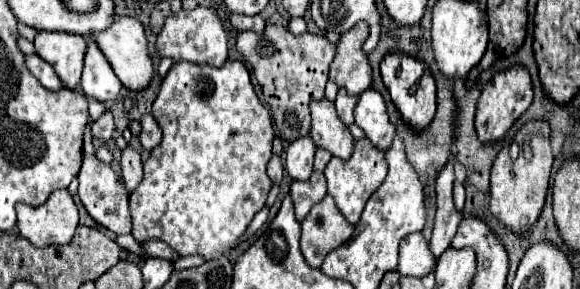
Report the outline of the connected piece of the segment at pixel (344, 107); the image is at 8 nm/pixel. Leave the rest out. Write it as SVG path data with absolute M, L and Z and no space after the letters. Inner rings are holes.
M339 88L335 108L337 108L339 120L343 120L343 124L347 124L347 126L353 124L353 108L355 108L355 104L357 104L357 98L349 96L343 88Z

